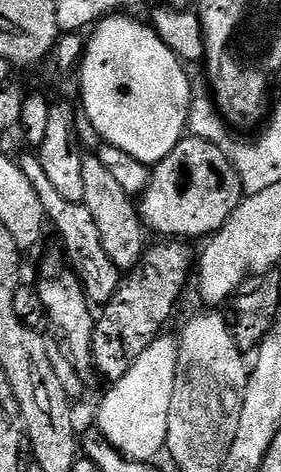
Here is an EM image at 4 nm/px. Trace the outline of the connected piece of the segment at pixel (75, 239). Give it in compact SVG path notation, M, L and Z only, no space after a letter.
M34 152L18 154L17 160L29 183L33 183L33 191L37 191L37 199L47 212L50 228L59 232L59 237L63 240L62 252L65 254L66 264L83 285L88 301L95 307L107 305L109 299L113 299L113 295L119 290L121 271L113 263L113 259L105 255L105 247L101 247L101 234L97 232L97 222L93 220L93 215L89 215L89 207L81 203L69 203L69 199L64 199L53 187L53 182L46 177L45 167L41 167Z

